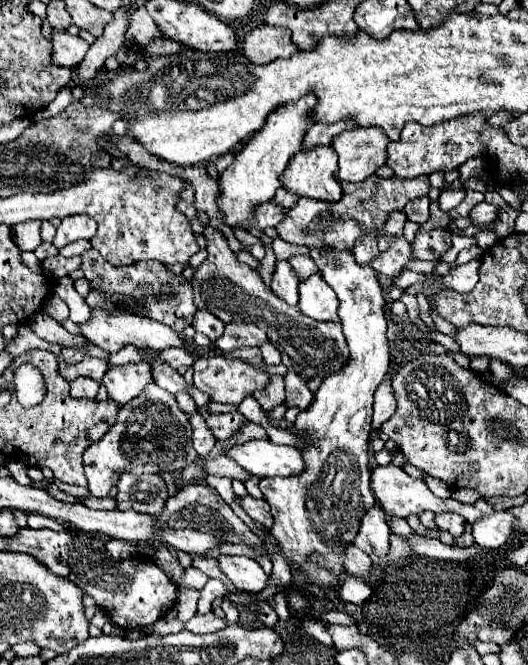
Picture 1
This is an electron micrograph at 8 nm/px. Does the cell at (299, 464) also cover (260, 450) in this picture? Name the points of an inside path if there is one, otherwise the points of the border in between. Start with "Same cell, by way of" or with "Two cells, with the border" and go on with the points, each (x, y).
Same cell, by way of (280, 461)

